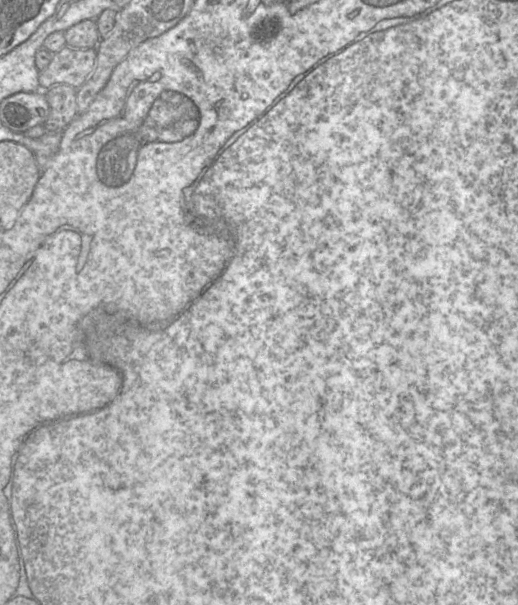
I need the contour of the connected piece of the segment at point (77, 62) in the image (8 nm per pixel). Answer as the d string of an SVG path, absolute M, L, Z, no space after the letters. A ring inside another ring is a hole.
M65 45L53 55L49 65L39 72L40 90L61 84L80 88L93 72L96 60L94 48L78 49Z

